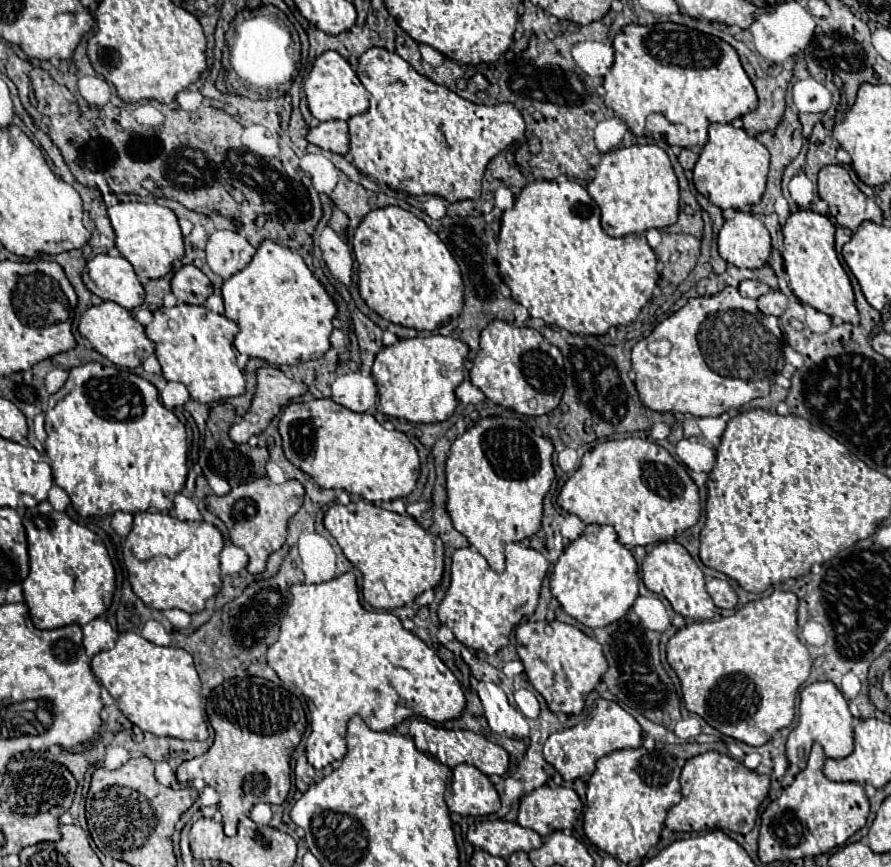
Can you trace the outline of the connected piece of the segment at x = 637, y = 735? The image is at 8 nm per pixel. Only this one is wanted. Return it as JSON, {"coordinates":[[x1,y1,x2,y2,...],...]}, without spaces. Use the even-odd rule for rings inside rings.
{"coordinates":[[598,698,588,712,588,716,562,732,550,734,550,738,544,744,544,760,550,762,564,780,576,780,586,774,592,774,596,770,596,760,622,748,638,748,642,744,642,728,640,724,616,702,608,702]]}

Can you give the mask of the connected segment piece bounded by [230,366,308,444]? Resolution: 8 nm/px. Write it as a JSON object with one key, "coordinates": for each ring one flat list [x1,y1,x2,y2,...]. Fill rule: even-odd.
{"coordinates":[[260,368,258,370,258,386,252,400,250,410,242,416,238,424,230,428,230,438,236,444,248,442,250,436,256,436,266,430,272,418,290,404,292,398,308,392,308,386,302,380,288,378,278,368]]}

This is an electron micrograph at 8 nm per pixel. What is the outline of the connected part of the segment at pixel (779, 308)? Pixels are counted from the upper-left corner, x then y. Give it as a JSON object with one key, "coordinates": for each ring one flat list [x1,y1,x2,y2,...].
{"coordinates":[[772,290,764,296,758,298,758,308,764,314,772,314,772,316,780,316,788,306,788,298,780,292,780,290]]}

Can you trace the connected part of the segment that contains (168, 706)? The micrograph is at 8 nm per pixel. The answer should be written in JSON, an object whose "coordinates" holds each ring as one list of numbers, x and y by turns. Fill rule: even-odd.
{"coordinates":[[124,632,112,650,92,658,92,672,116,700,122,714,144,732,180,740,208,738,200,697,201,680,192,656,184,648,156,646,136,632]]}

